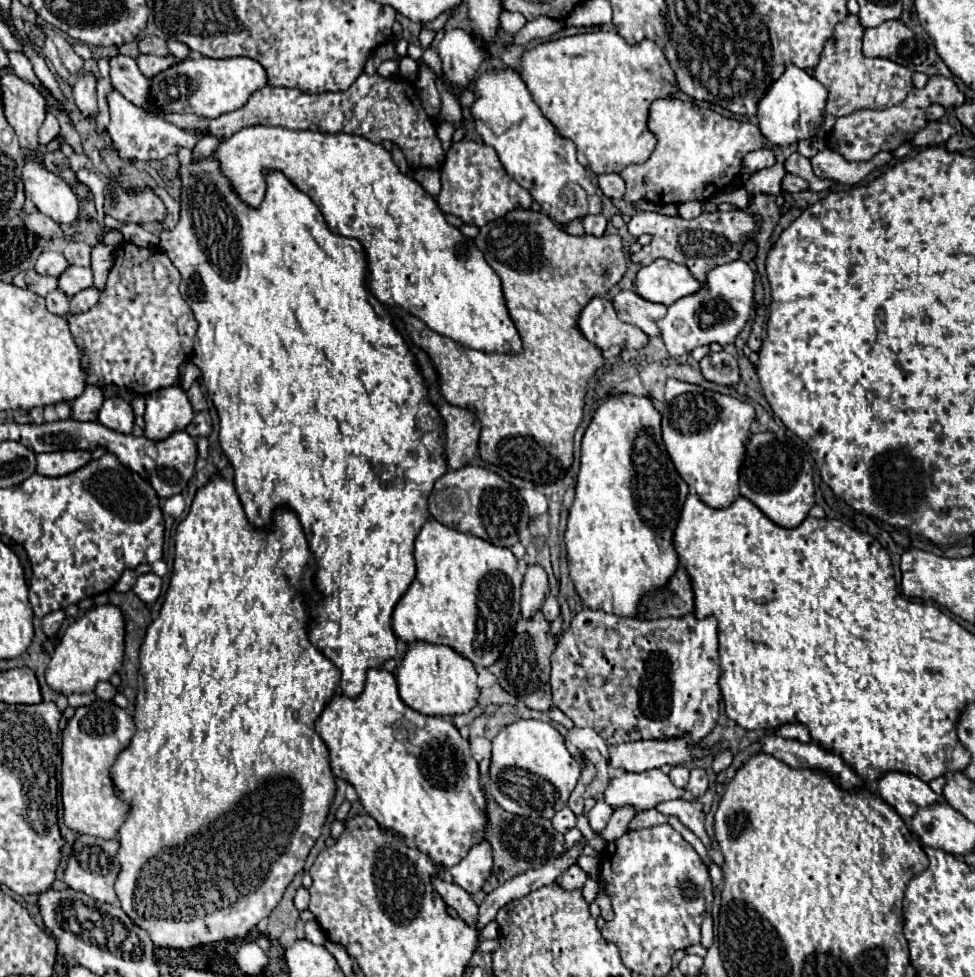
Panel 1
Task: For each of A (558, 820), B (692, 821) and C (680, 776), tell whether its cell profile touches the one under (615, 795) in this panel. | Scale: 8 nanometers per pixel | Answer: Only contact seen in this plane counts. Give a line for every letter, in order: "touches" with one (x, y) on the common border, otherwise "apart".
A: apart
B: touches (670, 800)
C: touches (674, 784)

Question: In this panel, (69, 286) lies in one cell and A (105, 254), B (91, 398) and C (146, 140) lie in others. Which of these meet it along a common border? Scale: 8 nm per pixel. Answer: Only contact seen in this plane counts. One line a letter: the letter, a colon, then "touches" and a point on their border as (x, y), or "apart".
A: touches (92, 275)
B: apart
C: apart

